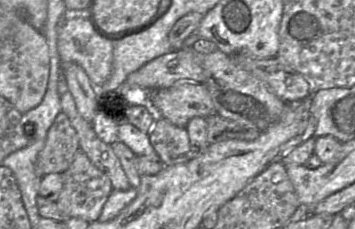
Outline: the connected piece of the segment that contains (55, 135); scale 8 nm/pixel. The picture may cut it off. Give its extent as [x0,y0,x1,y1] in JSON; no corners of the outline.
[36,111,79,176]

